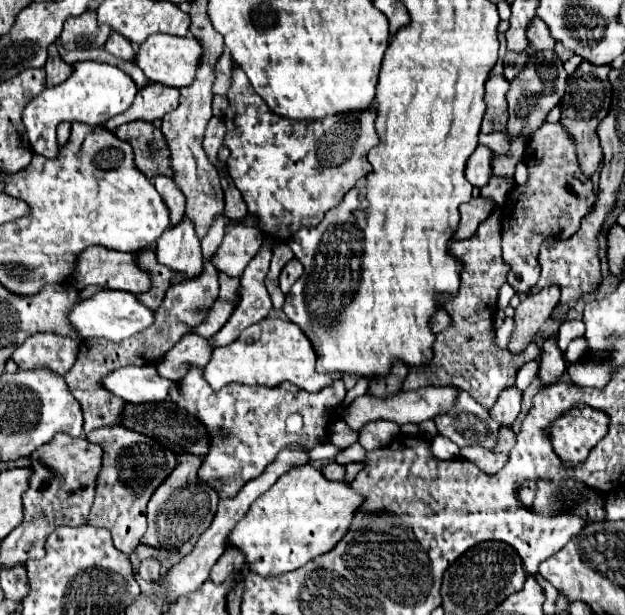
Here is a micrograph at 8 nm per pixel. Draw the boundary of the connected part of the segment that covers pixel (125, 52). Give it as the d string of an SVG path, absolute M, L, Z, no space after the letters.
M111 33L109 41L105 43L105 51L109 51L111 55L119 59L127 59L127 61L131 61L135 53L135 49L131 47L131 41L127 37L121 37L119 33Z

